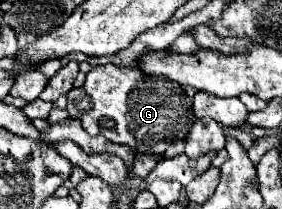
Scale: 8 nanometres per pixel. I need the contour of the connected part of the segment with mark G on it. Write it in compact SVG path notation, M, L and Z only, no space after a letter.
M98 65L88 75L82 87L72 89L68 95L66 111L78 119L90 135L104 135L112 143L122 143L134 151L164 153L172 143L184 139L194 125L192 99L184 89L162 77L142 75L136 67Z

